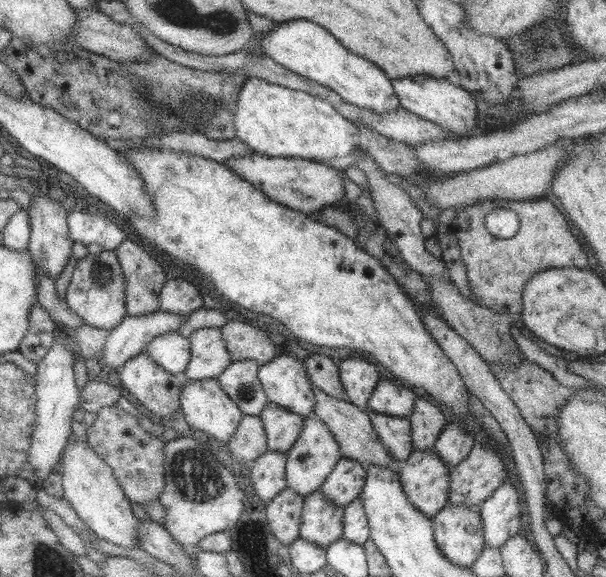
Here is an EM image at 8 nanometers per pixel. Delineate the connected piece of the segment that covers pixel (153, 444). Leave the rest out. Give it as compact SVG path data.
M103 406L96 414L93 425L86 426L86 435L91 448L97 452L112 469L115 478L131 502L147 505L149 501L159 501L165 487L165 440L161 436L151 436L143 430L137 418L121 410L119 406Z

